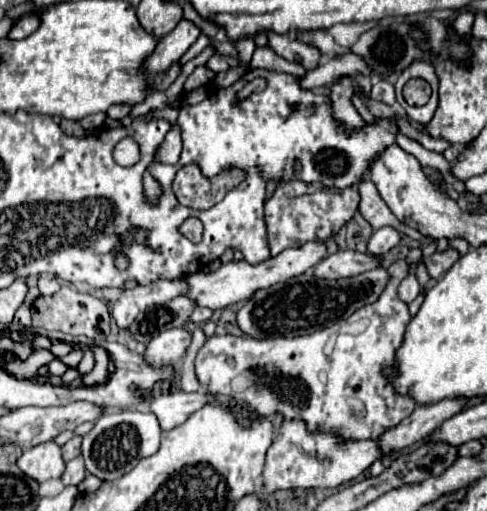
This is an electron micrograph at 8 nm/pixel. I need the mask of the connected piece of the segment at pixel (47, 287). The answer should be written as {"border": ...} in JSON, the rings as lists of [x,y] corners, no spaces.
{"border":[[[41,278],[41,280],[39,280],[39,290],[41,290],[43,296],[51,296],[51,294],[55,294],[59,288],[61,288],[59,282],[53,280],[53,278]]]}

